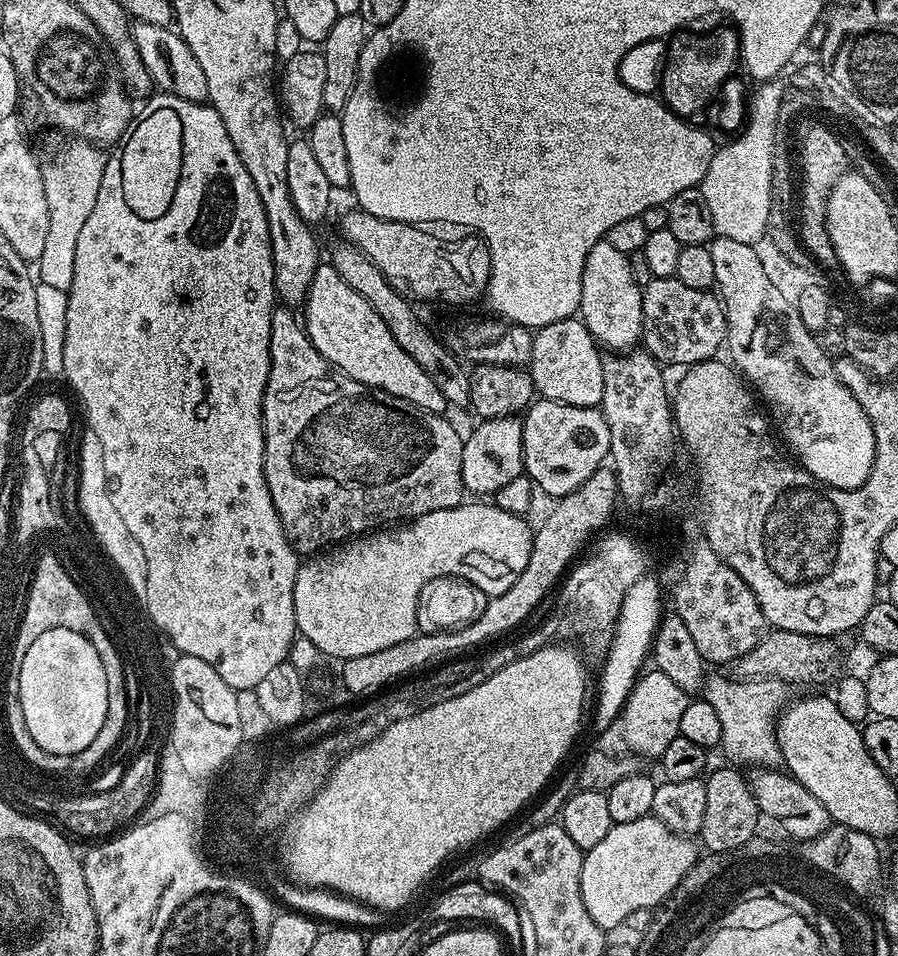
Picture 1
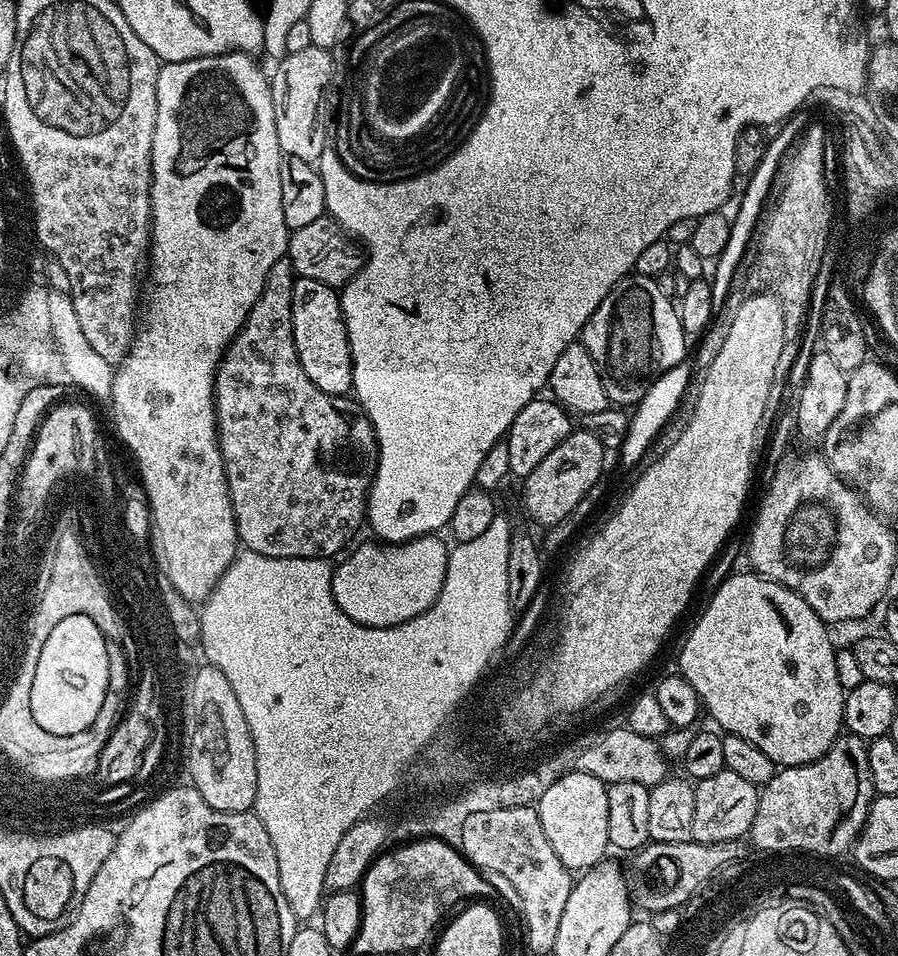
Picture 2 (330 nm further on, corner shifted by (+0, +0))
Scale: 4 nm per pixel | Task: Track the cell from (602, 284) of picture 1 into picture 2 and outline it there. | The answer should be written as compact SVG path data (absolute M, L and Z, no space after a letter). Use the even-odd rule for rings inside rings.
M629 274L623 276L606 298L594 310L594 314L586 322L582 333L582 343L586 350L590 350L590 358L600 371L602 382L606 386L606 394L609 401L616 406L635 406L642 397L650 390L650 386L664 371L678 366L686 360L684 343L686 337L682 330L680 313L674 300L658 290L655 279L651 276L638 276Z

